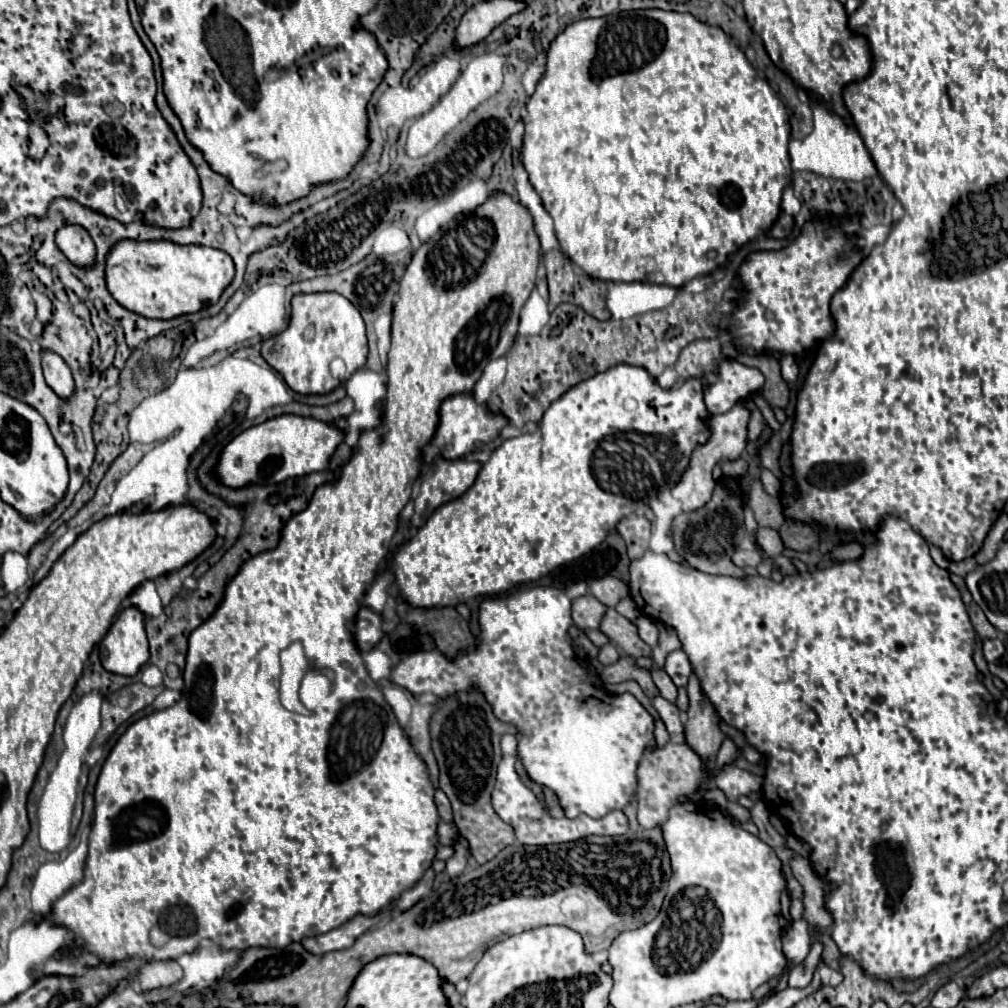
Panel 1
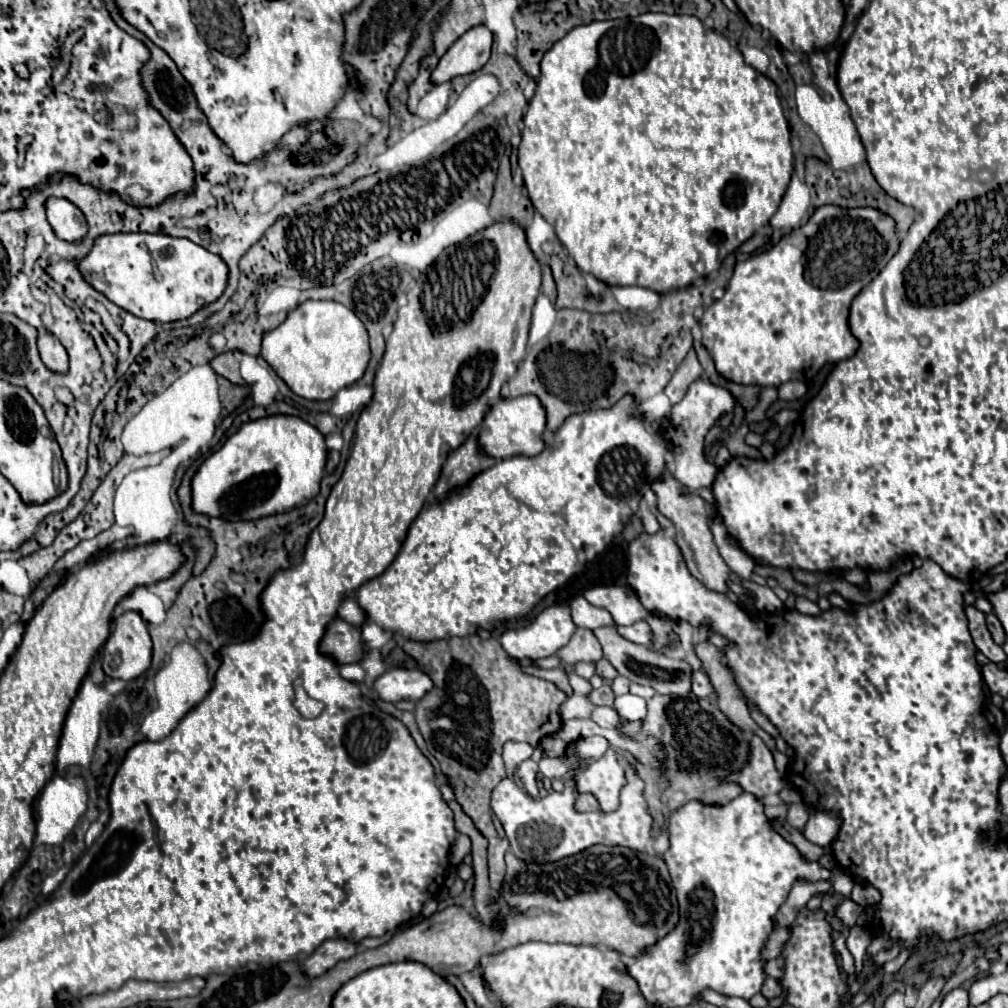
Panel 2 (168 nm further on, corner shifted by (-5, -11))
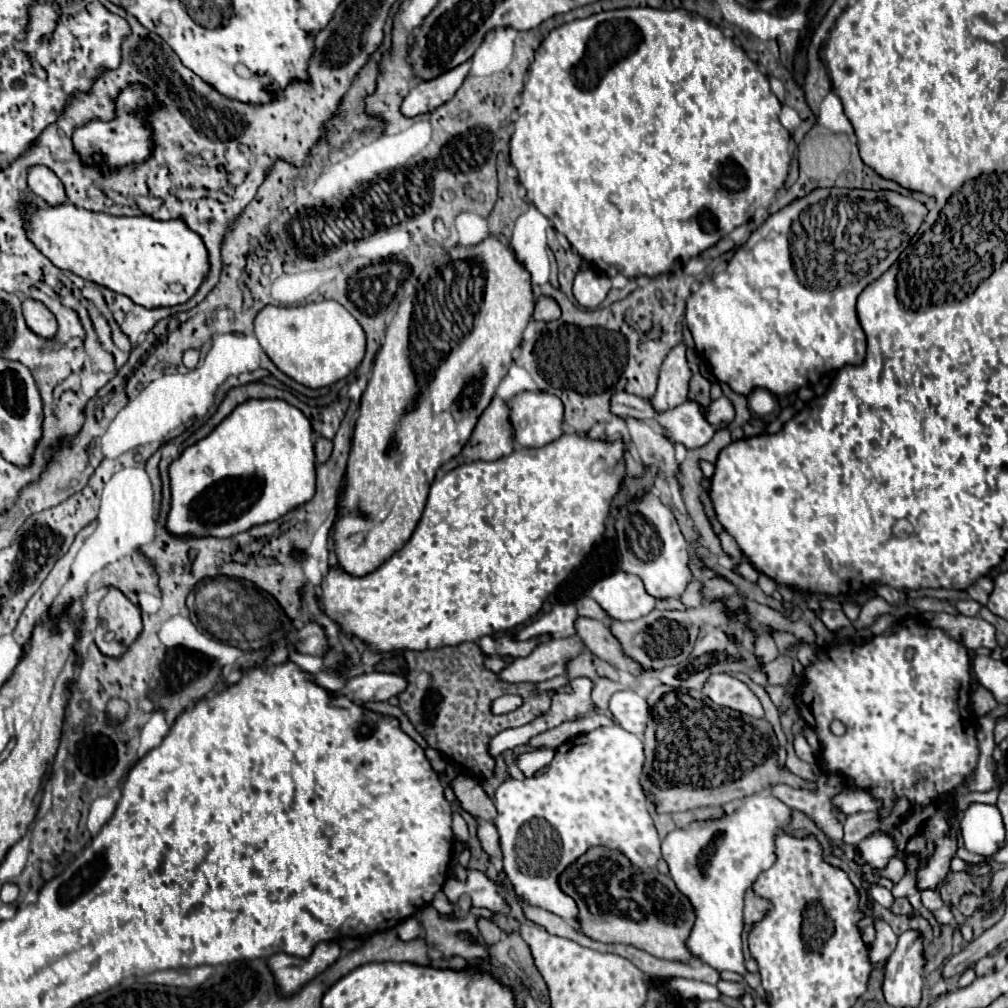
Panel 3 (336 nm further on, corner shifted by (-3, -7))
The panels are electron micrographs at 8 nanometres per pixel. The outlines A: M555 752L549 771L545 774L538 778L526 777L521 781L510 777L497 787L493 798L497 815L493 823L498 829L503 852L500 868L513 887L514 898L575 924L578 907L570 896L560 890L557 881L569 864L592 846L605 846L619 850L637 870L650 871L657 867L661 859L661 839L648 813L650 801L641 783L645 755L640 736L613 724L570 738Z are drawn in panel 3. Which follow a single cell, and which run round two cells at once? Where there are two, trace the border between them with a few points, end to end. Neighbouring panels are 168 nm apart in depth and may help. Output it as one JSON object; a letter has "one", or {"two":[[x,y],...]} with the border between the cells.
{"A":"one"}

